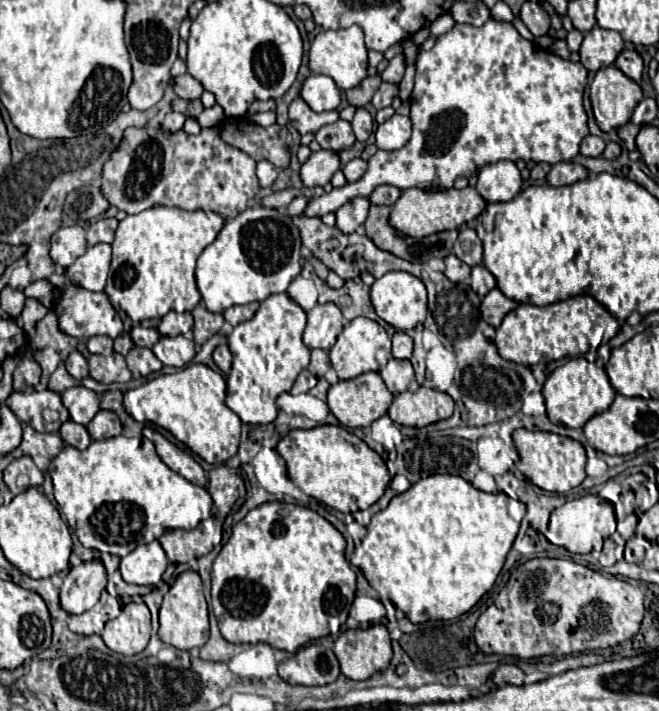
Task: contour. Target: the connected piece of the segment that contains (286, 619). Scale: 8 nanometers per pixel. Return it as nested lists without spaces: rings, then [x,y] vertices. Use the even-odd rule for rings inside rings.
[[[263,503],[233,527],[233,535],[213,561],[211,605],[221,635],[229,643],[267,643],[295,653],[313,639],[329,635],[329,617],[349,609],[355,599],[356,574],[345,558],[343,535],[319,513],[289,503]]]

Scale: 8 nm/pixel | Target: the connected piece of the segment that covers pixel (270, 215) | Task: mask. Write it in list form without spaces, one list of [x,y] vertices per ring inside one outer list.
[[[249,207],[243,213],[239,213],[235,219],[227,221],[217,239],[203,249],[203,253],[197,259],[195,279],[197,289],[201,291],[203,305],[211,313],[223,313],[225,309],[233,305],[247,305],[253,301],[265,301],[273,293],[281,293],[287,289],[287,285],[301,273],[301,239],[299,231],[293,225],[291,217],[277,209],[267,207]]]

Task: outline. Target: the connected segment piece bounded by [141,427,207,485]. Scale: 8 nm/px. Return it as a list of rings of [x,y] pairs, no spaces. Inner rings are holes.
[[[145,427],[141,433],[143,433],[147,439],[153,441],[153,445],[155,445],[155,449],[157,449],[157,455],[161,457],[161,461],[163,461],[169,469],[173,469],[175,473],[183,475],[185,479],[189,479],[189,481],[195,483],[195,485],[205,485],[205,483],[207,483],[205,471],[201,469],[201,465],[199,465],[189,453],[185,453],[185,451],[181,451],[179,447],[175,447],[173,443],[169,443],[169,441],[167,441],[159,431],[155,431],[155,429]]]

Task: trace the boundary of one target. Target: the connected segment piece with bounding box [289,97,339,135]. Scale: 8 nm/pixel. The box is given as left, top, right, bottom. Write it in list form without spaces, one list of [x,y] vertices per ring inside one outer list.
[[[297,97],[291,105],[289,105],[289,119],[291,119],[291,125],[301,133],[317,133],[323,125],[329,125],[329,123],[335,123],[339,119],[339,113],[337,111],[323,111],[323,113],[315,113],[309,109],[309,105]]]

